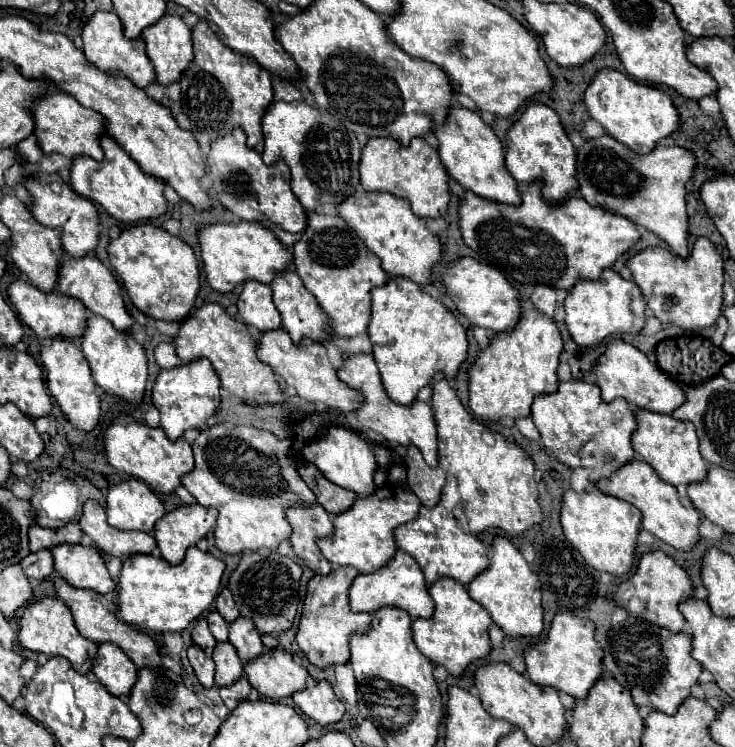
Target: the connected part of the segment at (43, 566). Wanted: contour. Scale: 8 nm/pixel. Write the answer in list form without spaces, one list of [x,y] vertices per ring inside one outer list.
[[[40,550],[40,552],[30,554],[28,558],[24,558],[20,562],[20,566],[28,574],[28,578],[34,578],[34,580],[46,580],[54,572],[52,554],[48,550]]]

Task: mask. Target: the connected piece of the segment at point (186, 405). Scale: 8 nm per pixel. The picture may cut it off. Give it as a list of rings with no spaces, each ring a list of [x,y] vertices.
[[[206,358],[184,364],[174,370],[162,370],[152,388],[152,404],[158,408],[162,418],[162,430],[174,442],[190,428],[204,428],[220,408],[220,378]]]

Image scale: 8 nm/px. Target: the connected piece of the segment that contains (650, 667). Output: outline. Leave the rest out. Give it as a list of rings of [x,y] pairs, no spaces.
[[[634,616],[614,626],[608,636],[610,640],[604,648],[606,674],[632,692],[636,706],[650,706],[666,714],[676,714],[678,706],[690,696],[690,688],[698,684],[702,672],[700,662],[692,658],[692,636],[682,632],[674,634]]]

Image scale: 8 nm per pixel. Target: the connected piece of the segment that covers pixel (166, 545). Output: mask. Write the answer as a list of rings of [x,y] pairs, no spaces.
[[[200,504],[180,506],[168,512],[154,526],[154,538],[168,564],[180,564],[190,546],[202,540],[216,526],[216,510]]]

